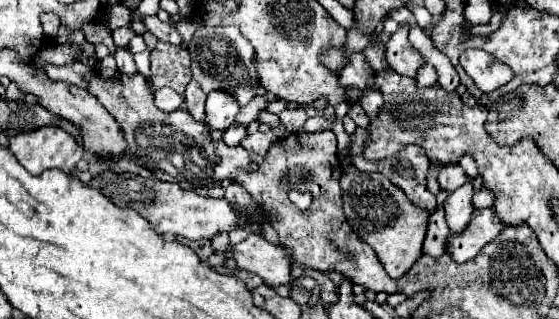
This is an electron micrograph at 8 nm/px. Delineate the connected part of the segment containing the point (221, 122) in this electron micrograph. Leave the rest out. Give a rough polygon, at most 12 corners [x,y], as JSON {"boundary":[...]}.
{"boundary":[[221,89],[205,105],[209,129],[227,129],[241,107]]}

